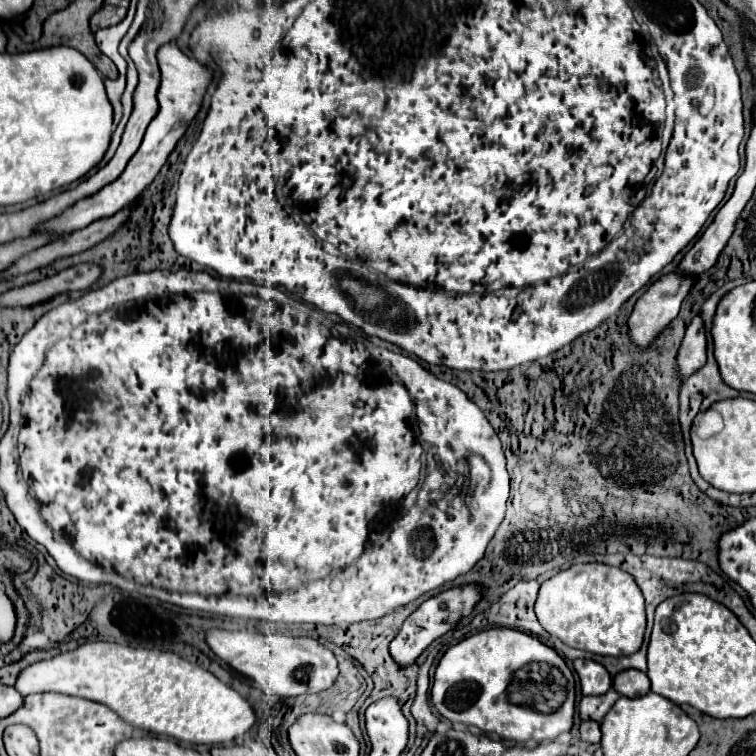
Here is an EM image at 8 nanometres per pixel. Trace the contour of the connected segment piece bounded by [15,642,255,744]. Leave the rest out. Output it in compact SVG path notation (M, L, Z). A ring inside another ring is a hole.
M87 642L43 662L27 666L15 682L21 696L59 692L109 706L131 726L165 734L189 744L227 744L255 724L249 702L205 668L173 652L121 646L115 642Z

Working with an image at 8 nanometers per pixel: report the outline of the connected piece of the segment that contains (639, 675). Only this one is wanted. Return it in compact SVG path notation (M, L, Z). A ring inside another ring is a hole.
M623 670L619 672L615 678L613 678L613 688L621 694L621 696L627 696L627 698L639 698L639 696L645 696L651 688L651 682L647 678L645 672L641 670Z

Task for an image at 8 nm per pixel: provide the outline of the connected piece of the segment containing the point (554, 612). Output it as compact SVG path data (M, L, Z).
M575 564L539 588L535 614L541 626L571 648L601 656L629 656L641 648L645 634L645 604L635 580L607 564Z

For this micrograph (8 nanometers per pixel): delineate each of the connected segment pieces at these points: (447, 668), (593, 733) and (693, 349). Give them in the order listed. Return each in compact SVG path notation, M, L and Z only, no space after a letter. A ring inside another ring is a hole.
M489 628L447 648L435 670L431 702L437 712L451 722L477 726L481 732L495 732L503 740L543 742L571 730L575 714L575 678L565 660L539 638L513 628Z
M593 720L581 722L581 740L589 742L589 744L597 744L597 742L601 740L601 728L599 728L599 722L593 722Z
M695 316L691 324L687 326L683 344L679 348L677 366L681 370L681 376L687 378L693 372L697 372L707 360L707 336L705 336L705 324L701 316Z

